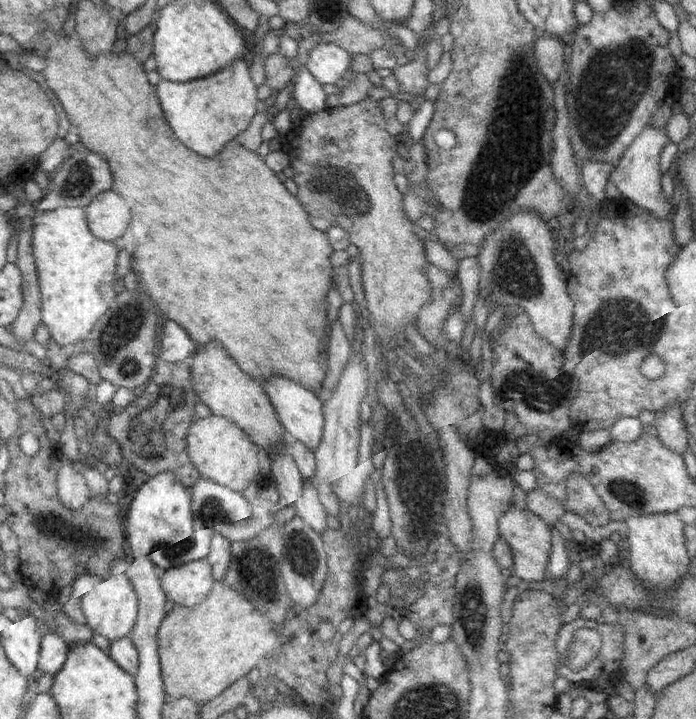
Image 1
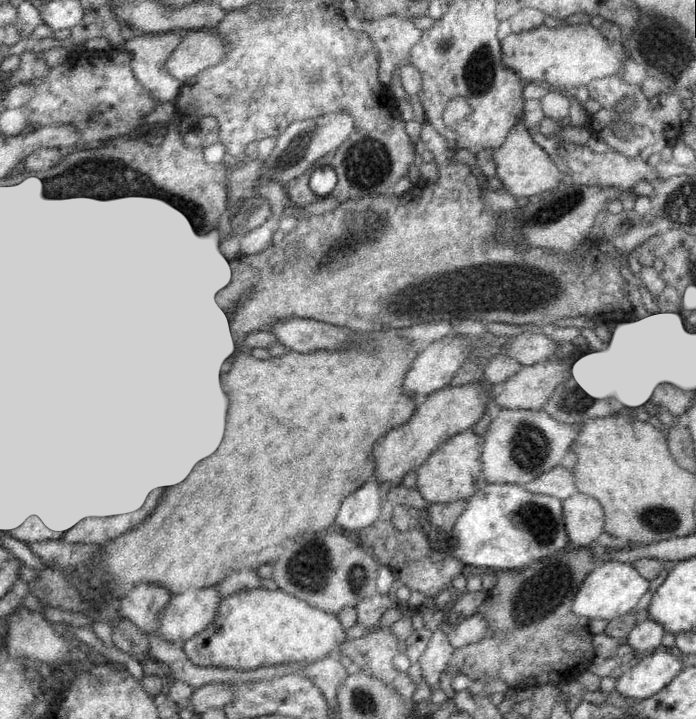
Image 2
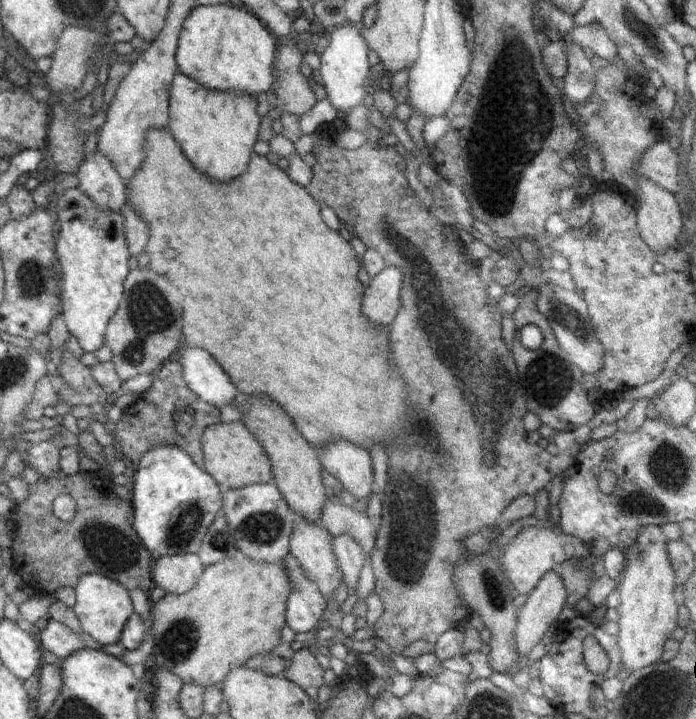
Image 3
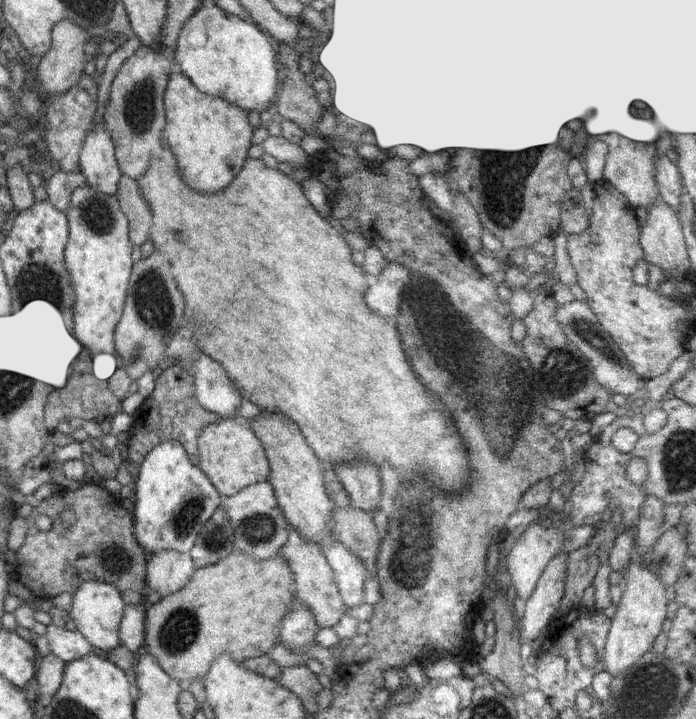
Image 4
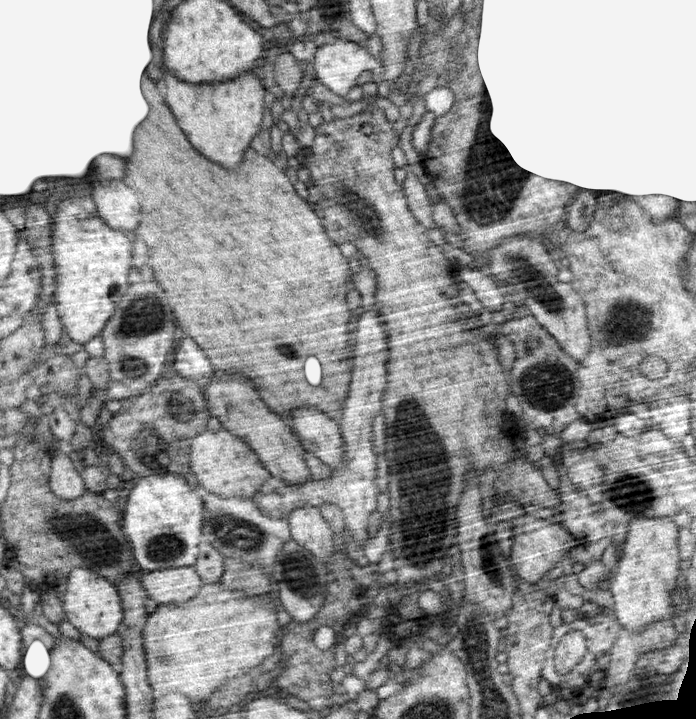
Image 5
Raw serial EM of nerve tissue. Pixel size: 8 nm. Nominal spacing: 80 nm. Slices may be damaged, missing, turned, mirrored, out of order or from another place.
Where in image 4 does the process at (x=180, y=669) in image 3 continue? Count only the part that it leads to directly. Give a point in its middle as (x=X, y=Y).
(x=234, y=607)

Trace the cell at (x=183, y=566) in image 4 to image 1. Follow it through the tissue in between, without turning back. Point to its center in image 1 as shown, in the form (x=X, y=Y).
(x=192, y=584)

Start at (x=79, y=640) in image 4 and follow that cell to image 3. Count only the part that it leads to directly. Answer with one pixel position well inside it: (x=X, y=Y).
(x=57, y=638)

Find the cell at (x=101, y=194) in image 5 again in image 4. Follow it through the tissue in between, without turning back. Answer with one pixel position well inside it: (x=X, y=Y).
(x=98, y=163)

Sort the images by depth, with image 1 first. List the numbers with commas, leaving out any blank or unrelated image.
1, 5, 2, 3, 4

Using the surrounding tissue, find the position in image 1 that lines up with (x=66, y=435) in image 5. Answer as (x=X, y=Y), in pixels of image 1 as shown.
(x=64, y=435)

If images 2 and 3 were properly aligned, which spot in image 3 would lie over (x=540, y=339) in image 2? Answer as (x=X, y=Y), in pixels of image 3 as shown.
(x=361, y=550)

